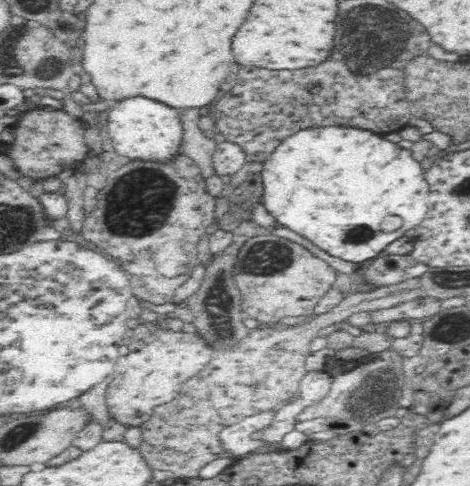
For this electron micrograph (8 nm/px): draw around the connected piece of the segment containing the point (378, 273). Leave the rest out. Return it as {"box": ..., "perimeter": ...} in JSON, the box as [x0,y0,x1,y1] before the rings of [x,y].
{"box":[363,251,428,287],"perimeter":[[[383,251],[363,269],[363,281],[364,285],[387,287],[395,284],[397,279],[402,282],[405,277],[420,277],[428,269],[417,263],[411,255],[396,256]]]}

